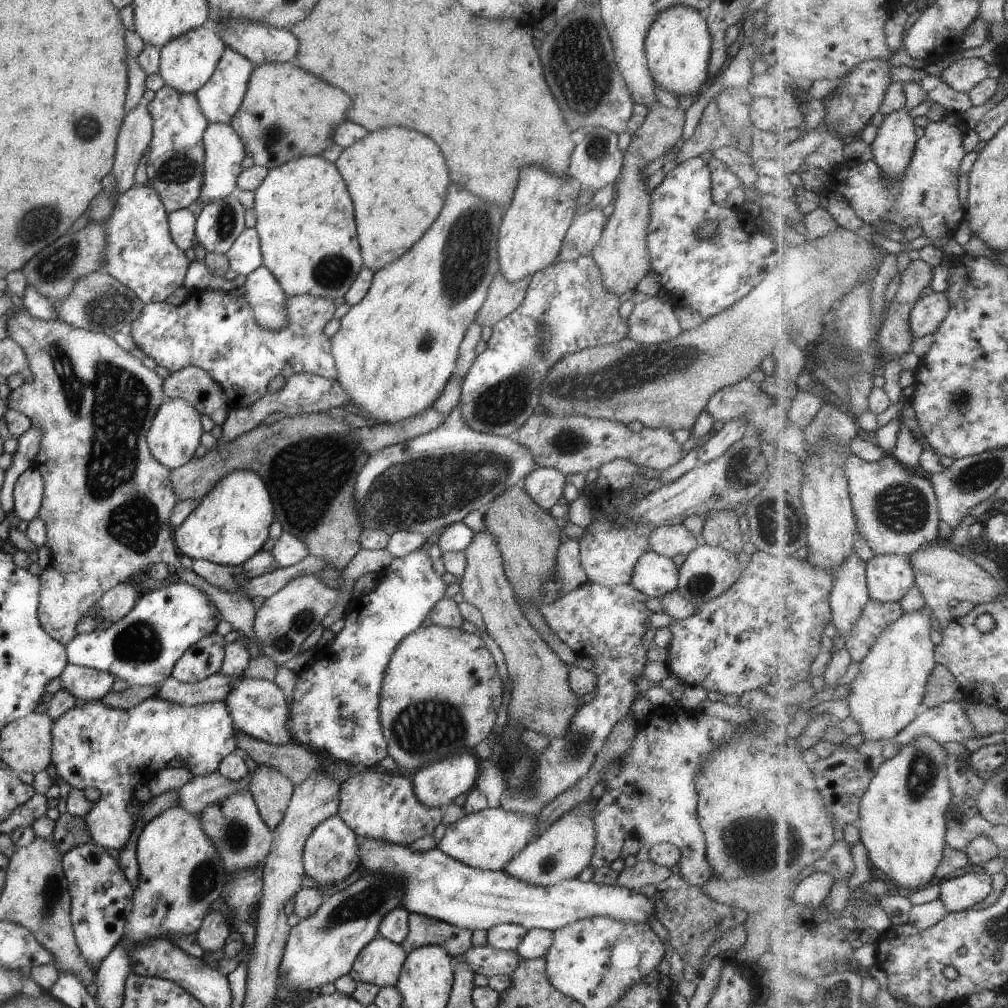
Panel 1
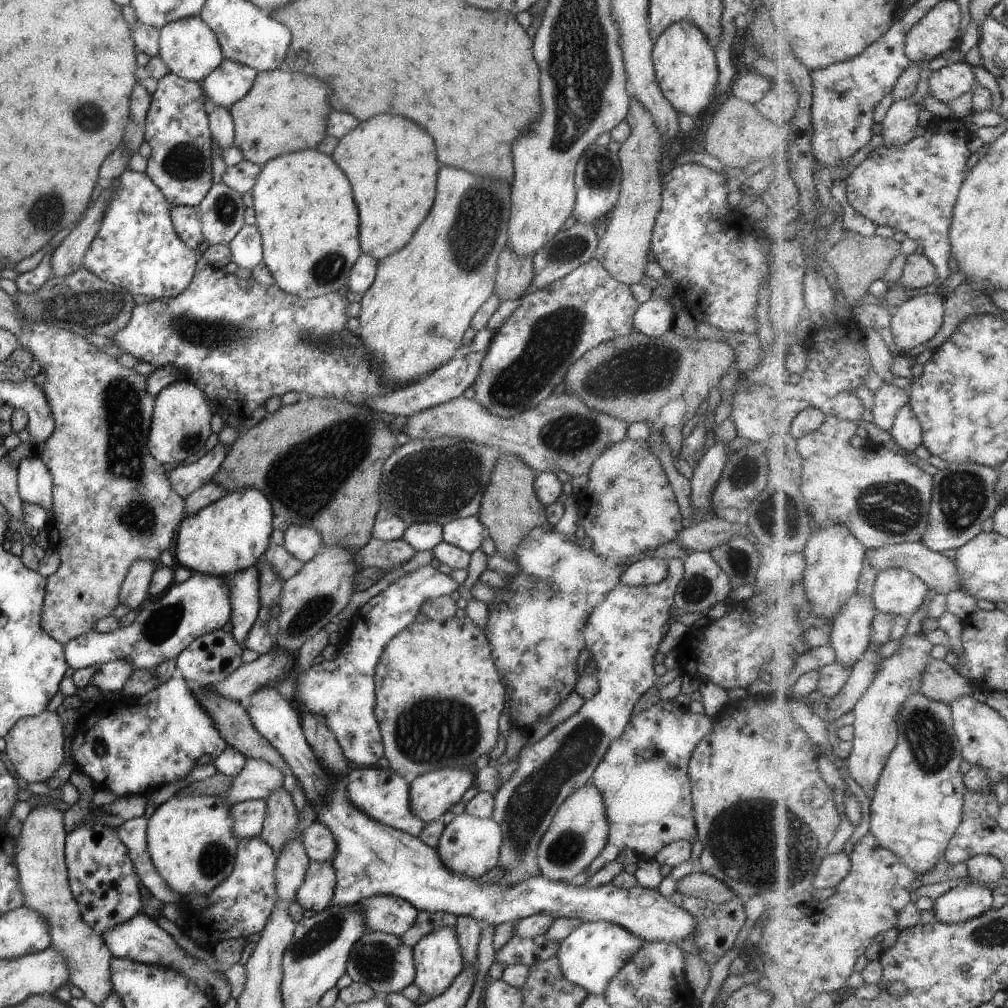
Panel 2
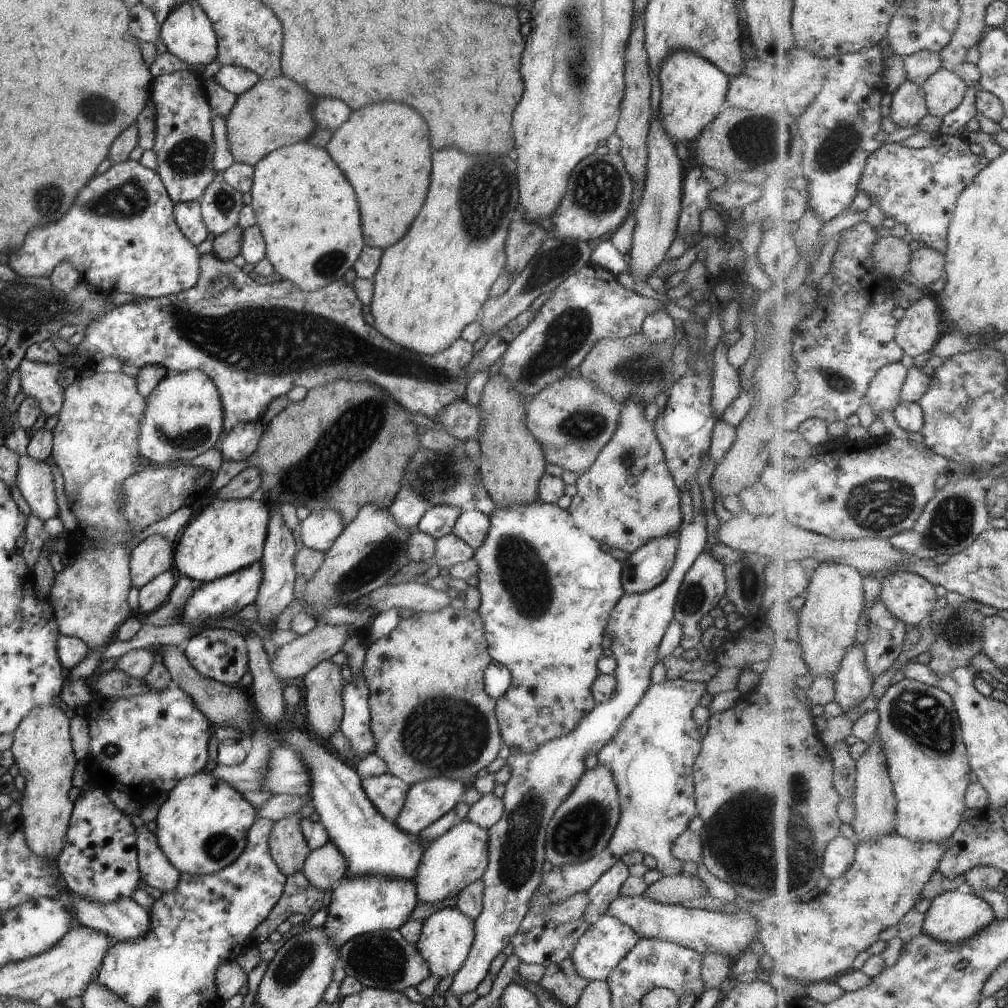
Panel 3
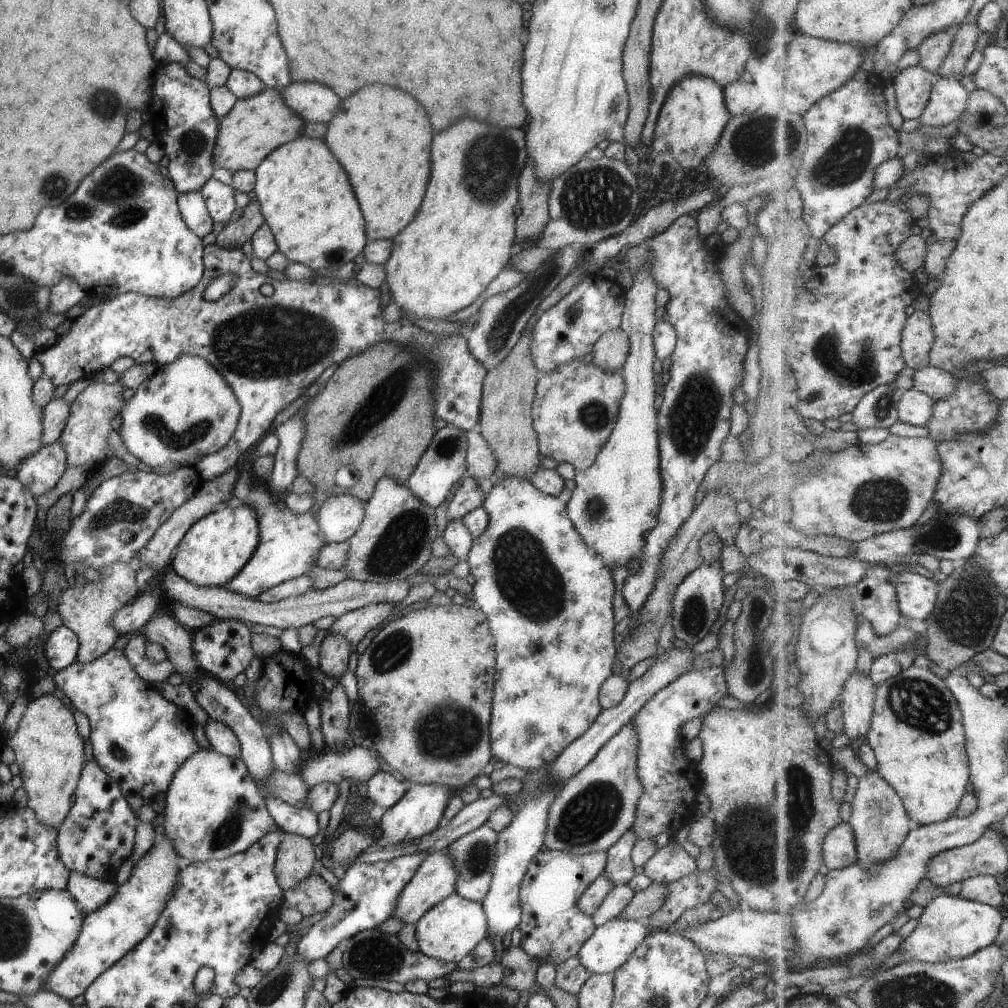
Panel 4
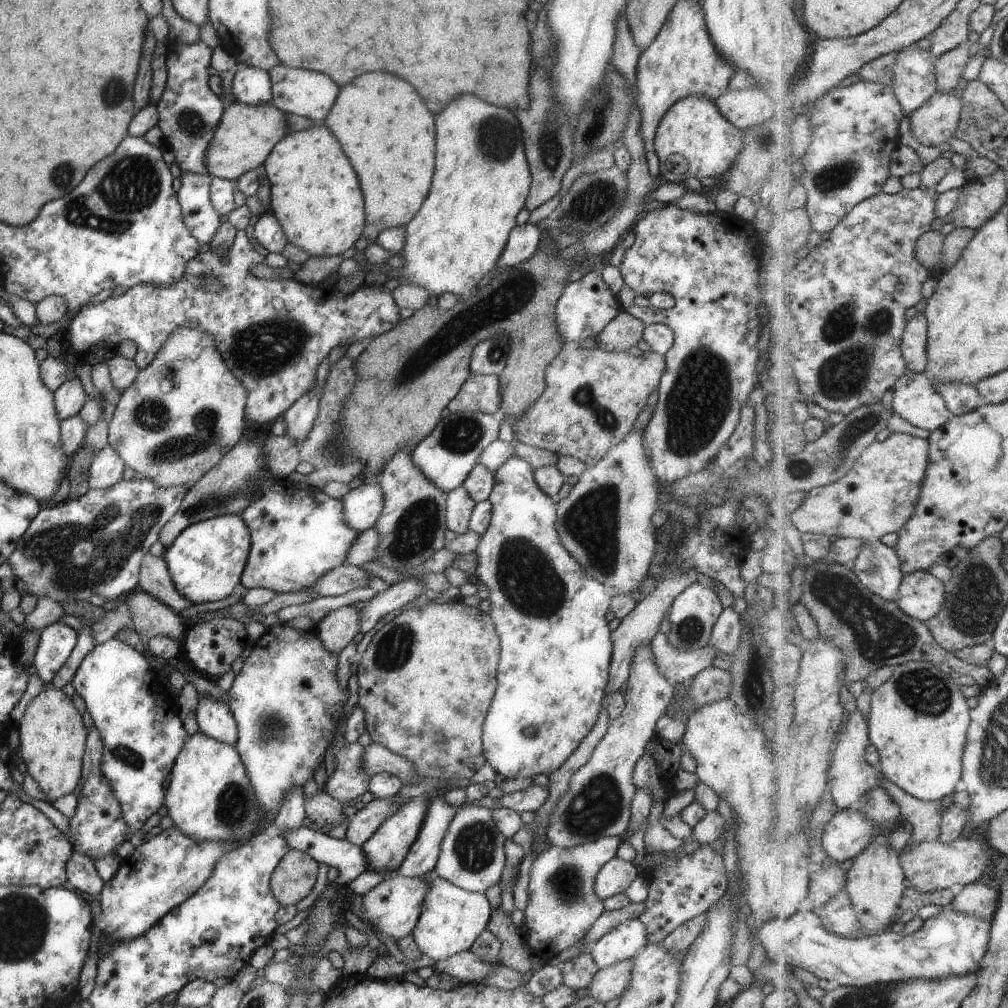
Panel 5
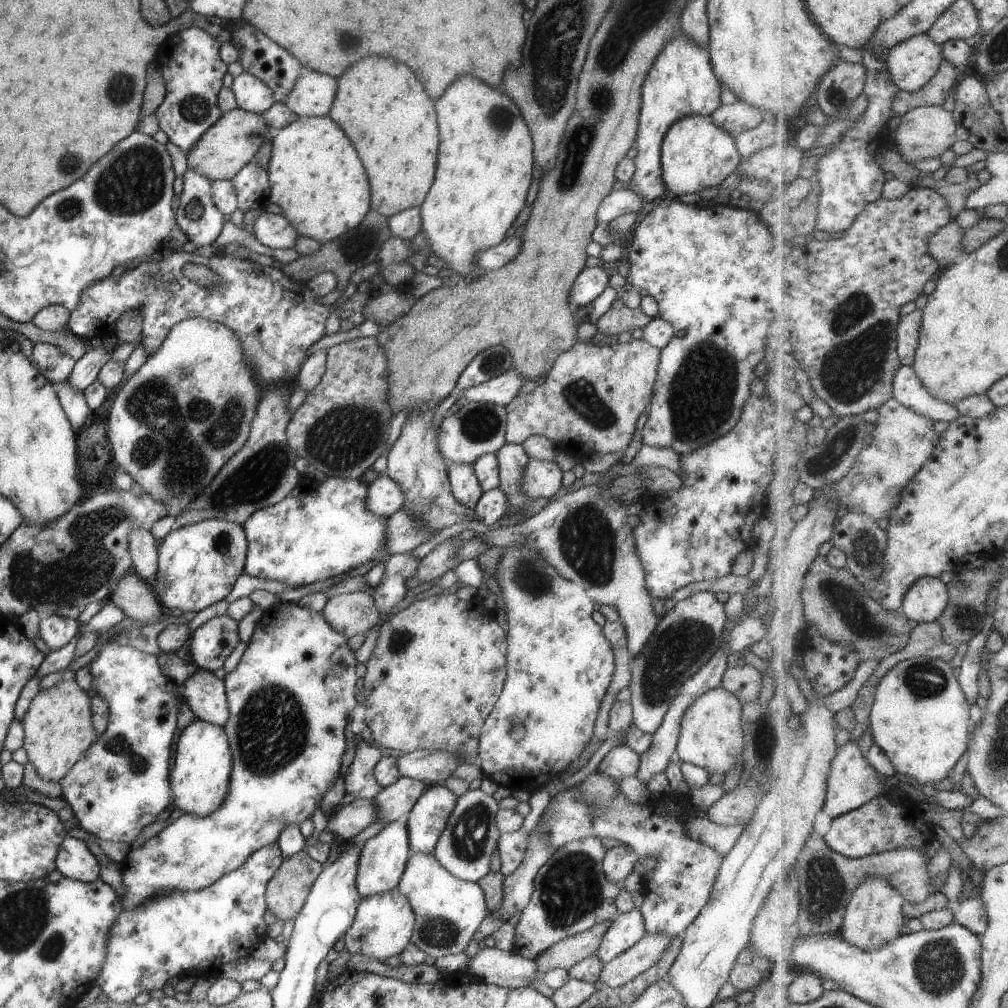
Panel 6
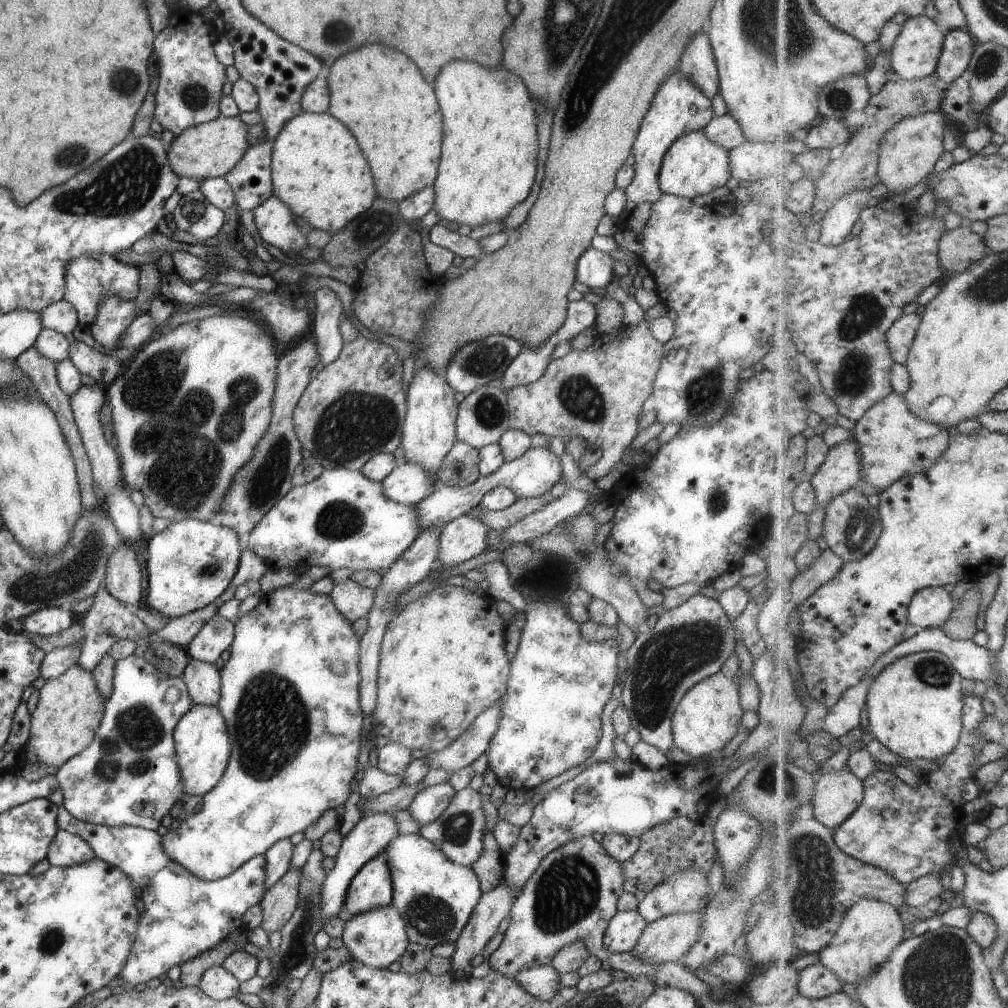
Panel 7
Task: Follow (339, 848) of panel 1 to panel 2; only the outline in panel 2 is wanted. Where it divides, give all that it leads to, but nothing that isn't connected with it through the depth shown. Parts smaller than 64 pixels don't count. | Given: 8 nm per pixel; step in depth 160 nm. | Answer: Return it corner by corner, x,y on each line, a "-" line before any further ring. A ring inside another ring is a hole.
317,821
309,823
302,830
301,840
305,854
310,861
332,862
336,842
327,826

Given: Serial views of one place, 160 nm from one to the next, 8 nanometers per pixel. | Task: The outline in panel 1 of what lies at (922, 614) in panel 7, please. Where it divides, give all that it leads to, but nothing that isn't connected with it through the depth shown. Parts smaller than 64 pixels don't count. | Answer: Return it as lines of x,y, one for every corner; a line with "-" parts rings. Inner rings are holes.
881,554
866,563
866,580
872,600
899,602
916,586
914,566
909,555

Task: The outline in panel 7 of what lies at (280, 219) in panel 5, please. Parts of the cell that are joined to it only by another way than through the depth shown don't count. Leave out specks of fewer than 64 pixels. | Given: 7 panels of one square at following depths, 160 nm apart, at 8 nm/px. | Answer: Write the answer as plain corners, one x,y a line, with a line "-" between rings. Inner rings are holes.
303,113
291,117
277,133
270,152
272,195
312,228
323,229
329,234
343,228
356,216
365,212
377,196
372,172
349,134
349,130
329,113

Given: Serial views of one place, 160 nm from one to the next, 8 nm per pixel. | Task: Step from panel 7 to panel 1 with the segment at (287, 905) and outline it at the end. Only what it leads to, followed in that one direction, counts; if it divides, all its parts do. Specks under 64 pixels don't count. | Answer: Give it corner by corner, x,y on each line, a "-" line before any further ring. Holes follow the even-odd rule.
255,764
254,770
248,775
247,791
255,802
259,817
272,830
279,824
287,808
294,790
293,784
281,772
265,764

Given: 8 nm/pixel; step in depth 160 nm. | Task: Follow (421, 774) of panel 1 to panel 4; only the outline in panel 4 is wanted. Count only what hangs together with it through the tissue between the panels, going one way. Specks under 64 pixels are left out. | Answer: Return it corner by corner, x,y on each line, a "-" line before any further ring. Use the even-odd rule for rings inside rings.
418,783
411,785
410,788
387,810
378,812
379,817
379,838
374,844
383,848
389,844
398,844
407,840
413,840
423,834
428,834
434,830
447,806
448,799
452,797
454,791
447,786

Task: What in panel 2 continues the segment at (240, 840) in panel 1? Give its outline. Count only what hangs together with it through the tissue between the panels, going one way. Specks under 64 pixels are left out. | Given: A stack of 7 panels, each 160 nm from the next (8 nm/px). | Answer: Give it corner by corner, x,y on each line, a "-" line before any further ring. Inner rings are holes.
247,799
233,803
230,813
232,831
237,840
243,837
260,836
266,813
266,802
263,799

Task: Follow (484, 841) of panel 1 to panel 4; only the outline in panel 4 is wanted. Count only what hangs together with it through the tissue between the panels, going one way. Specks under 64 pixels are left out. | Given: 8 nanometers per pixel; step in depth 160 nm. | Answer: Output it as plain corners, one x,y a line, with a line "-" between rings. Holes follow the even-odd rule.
447,850
426,855
421,860
419,868
415,870
411,881
403,886
403,892
399,892
399,898
397,898
397,904
391,912
391,917
401,920
404,925
415,925
429,908
450,896
451,892
455,892
455,878
457,878
455,864
453,864
453,858
447,854

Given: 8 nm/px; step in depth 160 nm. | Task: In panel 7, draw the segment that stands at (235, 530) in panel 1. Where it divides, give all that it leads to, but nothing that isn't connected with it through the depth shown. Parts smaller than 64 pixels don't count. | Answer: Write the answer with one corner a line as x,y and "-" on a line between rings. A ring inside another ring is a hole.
197,519
170,521
167,527
153,534
147,541
148,558
145,564
148,576
146,606
149,611
159,612
169,620
203,608
206,604
217,600
218,596
231,582
239,562
239,555
244,546
243,541
232,528
214,525
212,522
198,521

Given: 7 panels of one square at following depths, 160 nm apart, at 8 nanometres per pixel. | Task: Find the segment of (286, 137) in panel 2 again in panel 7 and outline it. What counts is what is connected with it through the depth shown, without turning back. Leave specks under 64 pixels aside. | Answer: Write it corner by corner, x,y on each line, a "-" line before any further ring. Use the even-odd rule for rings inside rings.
217,115
204,123
184,128
168,145
166,150
168,167
178,177
186,176
198,182
223,176
234,167
249,145
246,135
247,127
246,124
237,120
237,117

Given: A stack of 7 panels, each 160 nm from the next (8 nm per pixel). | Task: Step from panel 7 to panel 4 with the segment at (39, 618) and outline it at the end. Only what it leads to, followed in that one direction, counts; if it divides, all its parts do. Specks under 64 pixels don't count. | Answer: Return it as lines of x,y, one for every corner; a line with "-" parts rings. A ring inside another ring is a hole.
57,626
45,640
43,655
49,665
49,673
59,671
75,662
78,652
78,640
75,634
65,628

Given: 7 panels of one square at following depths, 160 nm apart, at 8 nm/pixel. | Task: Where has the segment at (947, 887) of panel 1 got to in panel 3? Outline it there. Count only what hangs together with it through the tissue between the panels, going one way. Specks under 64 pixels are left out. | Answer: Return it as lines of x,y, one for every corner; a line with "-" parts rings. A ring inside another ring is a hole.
955,889
931,897
931,906
925,912
922,932
940,943
956,945
973,939
975,935
979,935
995,923
997,919
994,908
984,898
973,893
966,893
962,889

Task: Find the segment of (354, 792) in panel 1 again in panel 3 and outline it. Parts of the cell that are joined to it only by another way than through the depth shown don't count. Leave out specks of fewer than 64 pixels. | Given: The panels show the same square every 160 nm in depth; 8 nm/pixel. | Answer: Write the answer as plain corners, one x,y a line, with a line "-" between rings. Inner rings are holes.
386,772
378,776
361,778
360,787
376,811
388,821
394,822
395,817
402,810
410,785

